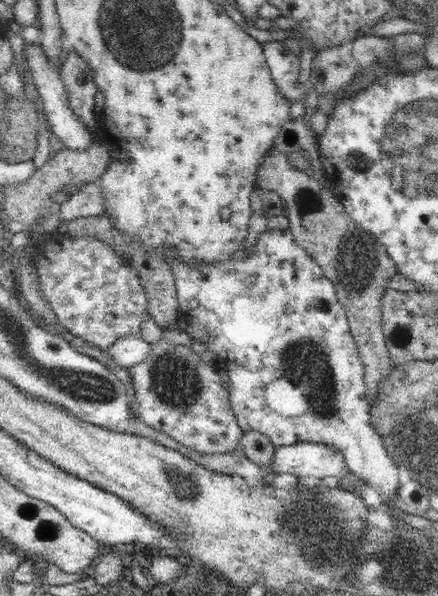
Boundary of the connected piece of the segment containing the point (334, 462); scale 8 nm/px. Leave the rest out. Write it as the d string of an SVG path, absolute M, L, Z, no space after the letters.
M311 441L277 447L273 469L279 475L281 473L291 473L295 477L315 475L321 481L325 477L343 479L349 473L343 451L339 451L335 445L311 443Z

